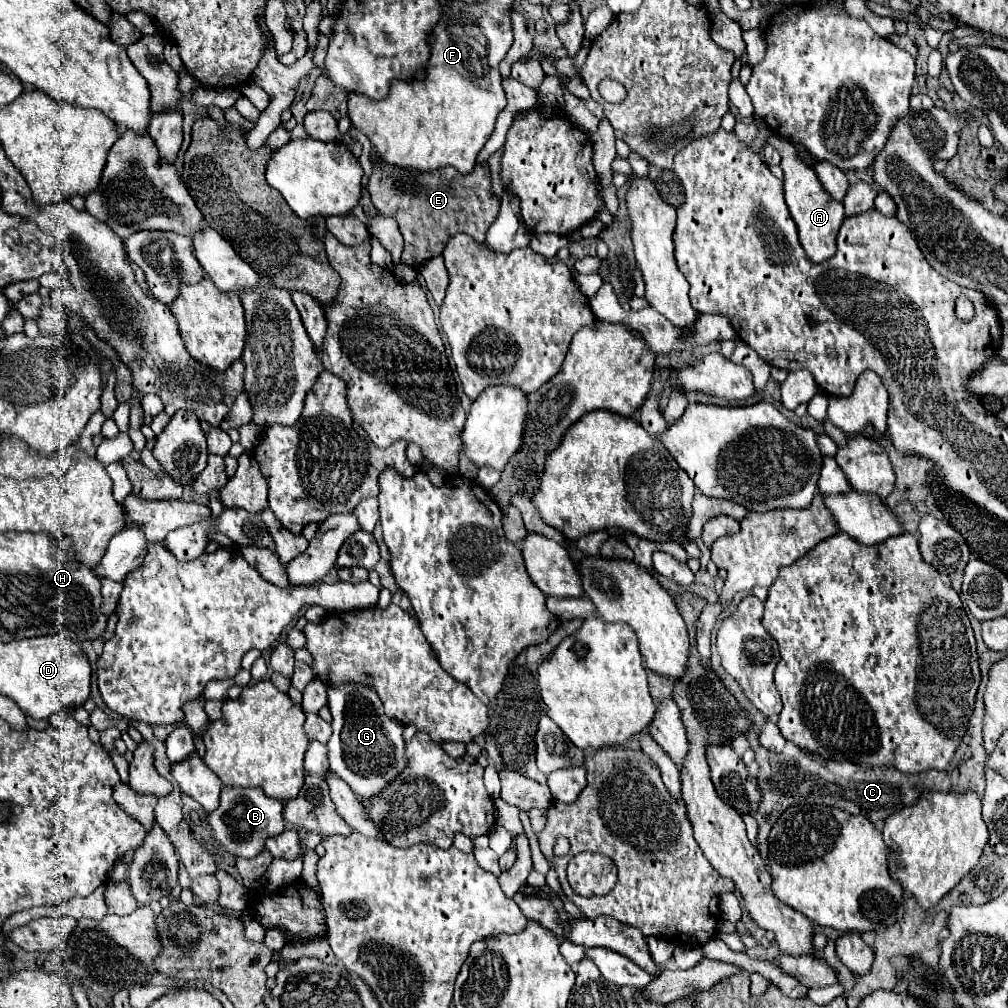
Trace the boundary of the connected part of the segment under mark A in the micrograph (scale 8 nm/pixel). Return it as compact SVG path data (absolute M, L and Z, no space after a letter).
M772 135L768 143L774 145L782 155L780 167L784 171L784 197L786 197L786 205L798 225L800 243L806 249L806 255L810 261L822 263L836 253L836 235L846 217L844 207L840 201L830 197L830 193L822 187L820 179L816 177L816 171L798 157L796 149L786 139Z

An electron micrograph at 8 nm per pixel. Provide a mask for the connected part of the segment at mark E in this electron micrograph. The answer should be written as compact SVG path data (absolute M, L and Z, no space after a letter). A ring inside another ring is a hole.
M374 153L370 159L370 199L382 215L390 215L398 221L404 235L402 261L406 265L420 267L426 259L440 255L446 241L456 233L466 233L476 243L484 243L486 231L498 217L500 209L500 199L492 193L490 167L486 161L478 163L472 173L462 175L454 167L436 171L408 171L402 167L390 167L390 163L382 163L382 159L378 159Z

